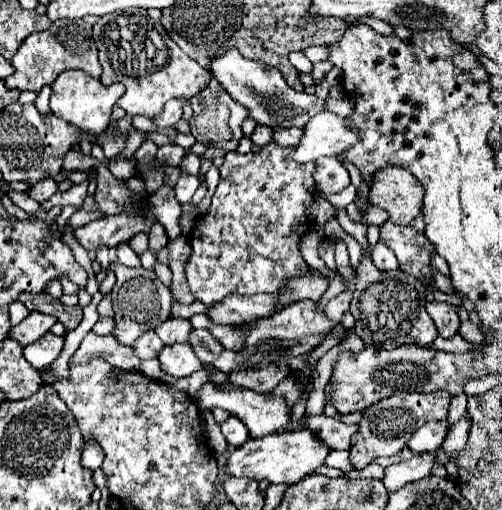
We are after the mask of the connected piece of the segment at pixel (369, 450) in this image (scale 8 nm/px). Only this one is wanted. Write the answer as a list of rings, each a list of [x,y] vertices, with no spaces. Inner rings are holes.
[[[447,391],[433,393],[407,393],[407,395],[391,395],[383,399],[383,403],[373,403],[363,411],[363,419],[359,421],[359,429],[353,435],[349,459],[357,471],[365,469],[377,457],[391,457],[401,453],[407,447],[411,435],[429,421],[447,419],[451,395]]]

